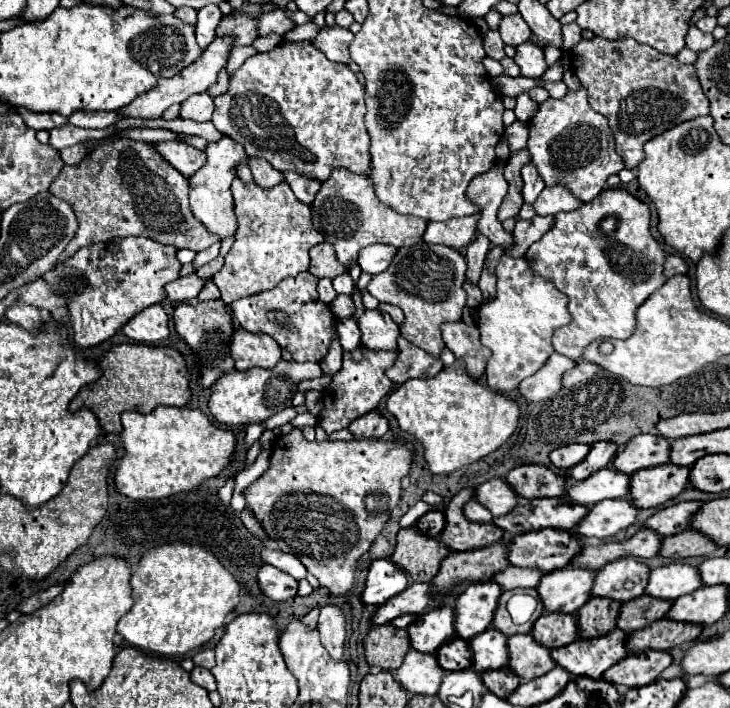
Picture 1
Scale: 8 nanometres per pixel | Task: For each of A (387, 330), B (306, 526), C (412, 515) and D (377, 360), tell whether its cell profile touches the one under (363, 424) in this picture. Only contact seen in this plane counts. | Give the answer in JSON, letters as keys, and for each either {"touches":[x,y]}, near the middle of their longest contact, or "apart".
{"A":"apart","B":{"touches":[369,438]},"C":"apart","D":{"touches":[361,416]}}

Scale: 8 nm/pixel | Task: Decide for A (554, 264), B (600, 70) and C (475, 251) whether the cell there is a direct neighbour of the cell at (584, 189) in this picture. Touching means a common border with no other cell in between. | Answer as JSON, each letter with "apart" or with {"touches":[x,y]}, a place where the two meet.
{"A":{"touches":[595,197]},"B":{"touches":[608,124]},"C":"apart"}

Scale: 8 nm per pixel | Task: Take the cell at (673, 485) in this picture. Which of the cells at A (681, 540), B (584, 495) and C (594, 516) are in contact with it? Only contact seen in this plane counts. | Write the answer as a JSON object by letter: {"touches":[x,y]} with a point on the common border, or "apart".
{"A":"apart","B":{"touches":[629,486]},"C":{"touches":[633,504]}}

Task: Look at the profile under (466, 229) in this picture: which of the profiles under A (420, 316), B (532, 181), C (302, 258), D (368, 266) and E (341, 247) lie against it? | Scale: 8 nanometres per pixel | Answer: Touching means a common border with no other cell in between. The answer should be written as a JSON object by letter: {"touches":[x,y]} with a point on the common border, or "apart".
{"A":{"touches":[440,243]},"B":"apart","C":"apart","D":"apart","E":{"touches":[424,231]}}

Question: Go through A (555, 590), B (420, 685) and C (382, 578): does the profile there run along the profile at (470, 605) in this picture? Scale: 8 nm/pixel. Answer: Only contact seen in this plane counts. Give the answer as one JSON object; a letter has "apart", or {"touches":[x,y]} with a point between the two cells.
{"A":"apart","B":"apart","C":"apart"}

